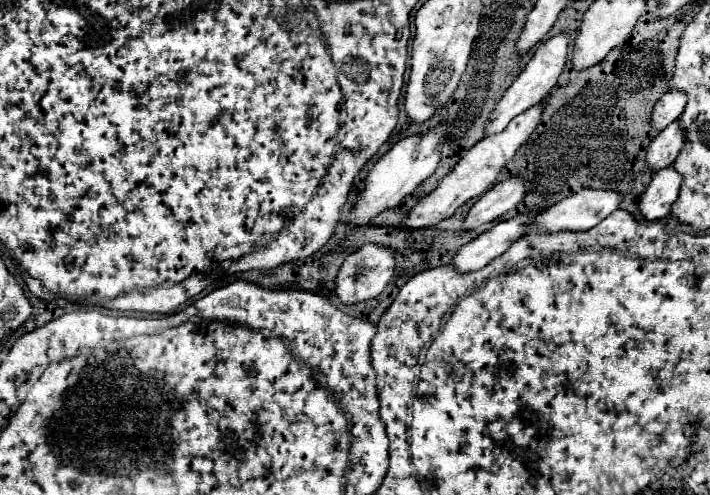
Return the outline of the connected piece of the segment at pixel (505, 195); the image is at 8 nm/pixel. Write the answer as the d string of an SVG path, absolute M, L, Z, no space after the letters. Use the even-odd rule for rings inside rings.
M508 177L502 183L494 185L488 193L484 193L466 213L462 229L474 231L484 223L492 223L502 217L506 211L514 209L522 197L526 195L524 177Z

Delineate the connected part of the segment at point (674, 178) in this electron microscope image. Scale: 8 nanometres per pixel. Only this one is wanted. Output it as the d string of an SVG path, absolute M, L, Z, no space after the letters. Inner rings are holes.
M672 165L652 175L650 185L640 195L638 201L638 209L644 215L644 219L656 221L656 219L664 219L670 213L672 203L678 199L680 181L682 177L680 173L676 173L676 169L672 169Z

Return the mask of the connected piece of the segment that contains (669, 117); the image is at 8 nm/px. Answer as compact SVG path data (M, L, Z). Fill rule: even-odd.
M664 93L652 109L652 115L650 115L652 129L662 131L662 129L666 129L666 125L676 121L680 117L680 113L684 111L686 101L688 101L688 97L684 97L684 93Z

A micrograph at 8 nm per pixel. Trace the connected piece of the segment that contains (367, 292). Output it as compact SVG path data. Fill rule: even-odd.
M364 245L360 247L356 253L348 255L346 261L342 263L338 277L336 277L336 297L344 303L344 305L354 305L360 301L368 301L374 299L376 295L382 293L382 289L388 285L388 281L394 275L394 265L396 265L396 257L394 251L382 245Z

